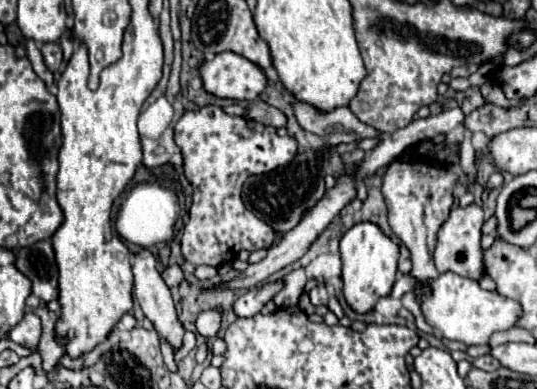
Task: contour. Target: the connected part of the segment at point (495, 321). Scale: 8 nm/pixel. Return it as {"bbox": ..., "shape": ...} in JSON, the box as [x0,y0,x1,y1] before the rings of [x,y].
{"bbox":[421,272,521,346],"shape":[[[445,272],[431,280],[431,294],[421,300],[421,310],[425,320],[439,328],[445,338],[459,340],[467,346],[487,344],[495,332],[505,332],[517,324],[521,316],[521,304],[499,296],[497,292],[483,290],[475,280],[461,278],[453,272]]]}

